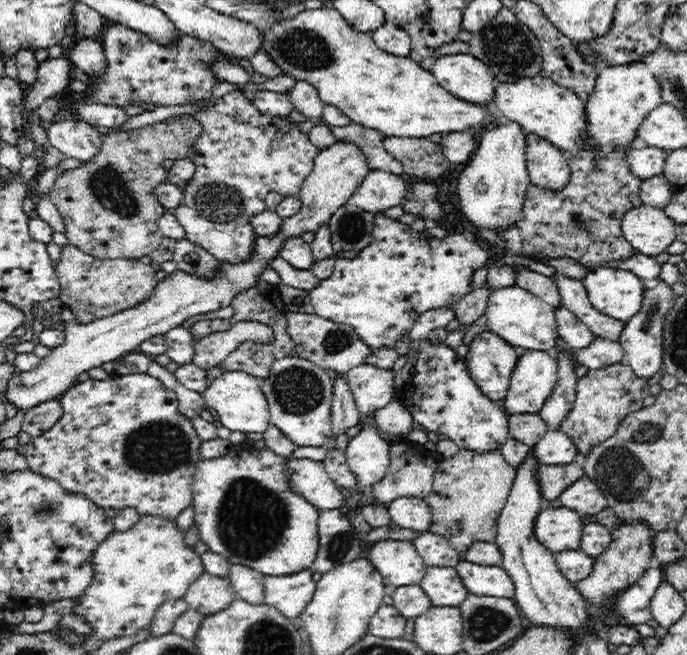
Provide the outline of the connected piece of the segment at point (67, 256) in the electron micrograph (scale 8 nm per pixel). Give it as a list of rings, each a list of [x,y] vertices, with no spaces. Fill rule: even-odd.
[[[70,244],[62,245],[58,262],[54,262],[61,291],[58,298],[74,314],[74,322],[86,323],[108,318],[123,310],[144,304],[158,286],[156,272],[138,259],[97,259]]]

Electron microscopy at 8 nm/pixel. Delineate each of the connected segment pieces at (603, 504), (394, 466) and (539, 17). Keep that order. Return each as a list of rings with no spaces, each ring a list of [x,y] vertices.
[[[586,476],[568,486],[559,498],[562,507],[575,510],[584,517],[607,507],[607,498],[600,492],[598,485]]]
[[[395,442],[393,446],[392,443],[390,449],[390,464],[386,476],[370,488],[376,503],[387,506],[390,502],[400,497],[418,497],[423,499],[427,497],[432,490],[432,482],[439,461],[440,458],[435,452],[424,452],[424,450],[418,450],[418,448],[414,448],[414,446],[395,444]]]
[[[517,1],[512,9],[516,13],[517,19],[538,37],[543,56],[541,68],[543,76],[576,93],[586,102],[594,92],[598,70],[579,54],[574,43],[552,24],[552,21],[537,4],[530,1]]]

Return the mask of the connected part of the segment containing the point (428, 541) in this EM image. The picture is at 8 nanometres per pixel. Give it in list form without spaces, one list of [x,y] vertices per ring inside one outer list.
[[[429,530],[419,533],[413,543],[428,567],[454,568],[460,562],[459,552],[450,544],[450,541]]]

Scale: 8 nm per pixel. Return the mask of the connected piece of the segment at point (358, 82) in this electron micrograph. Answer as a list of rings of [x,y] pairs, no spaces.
[[[326,7],[305,9],[289,18],[278,18],[269,27],[260,28],[262,46],[270,59],[280,67],[282,74],[289,74],[296,81],[306,81],[316,89],[325,105],[339,108],[352,122],[366,128],[379,130],[384,136],[429,137],[436,132],[464,131],[466,126],[496,125],[496,118],[488,113],[486,105],[466,102],[442,88],[430,70],[422,68],[409,56],[394,56],[376,46],[371,33],[356,30],[336,9]]]

